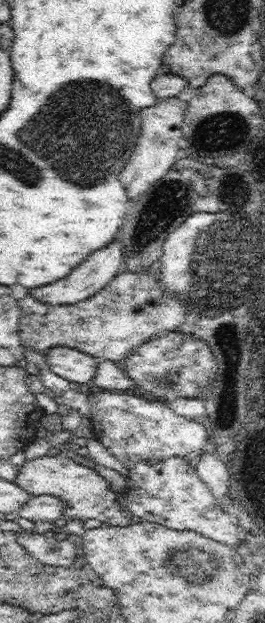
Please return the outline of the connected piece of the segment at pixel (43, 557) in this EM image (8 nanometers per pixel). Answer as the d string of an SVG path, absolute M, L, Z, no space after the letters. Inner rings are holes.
M23 530L16 533L19 544L26 549L39 563L47 567L72 567L77 561L78 553L75 544L61 533L39 534Z

